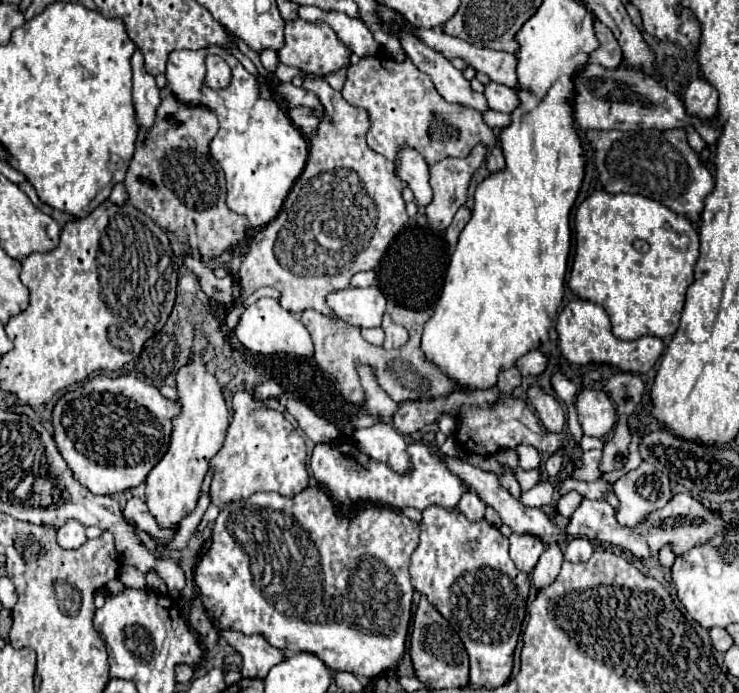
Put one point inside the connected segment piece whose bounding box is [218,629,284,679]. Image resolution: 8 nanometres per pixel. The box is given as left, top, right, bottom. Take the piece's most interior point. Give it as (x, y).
(259, 657)

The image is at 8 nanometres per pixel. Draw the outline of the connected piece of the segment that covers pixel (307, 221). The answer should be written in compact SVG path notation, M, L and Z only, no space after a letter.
M304 79L302 87L314 93L322 105L322 109L312 111L312 115L318 119L318 127L316 135L308 139L308 161L302 175L290 189L276 219L260 227L252 237L248 253L244 255L244 261L238 269L238 283L242 287L242 295L234 303L242 305L260 287L274 287L278 289L278 301L286 311L300 315L306 309L312 309L330 319L336 319L334 311L326 303L326 297L334 291L348 289L354 273L376 269L390 241L408 223L404 199L400 195L406 183L398 181L398 177L394 175L392 161L374 153L366 145L364 135L370 127L370 121L364 109L352 107L348 101L344 101L340 91L334 91L324 79Z

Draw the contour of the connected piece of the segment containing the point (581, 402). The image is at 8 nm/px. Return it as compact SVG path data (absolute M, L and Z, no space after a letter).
M580 391L576 397L578 421L582 425L584 435L602 439L614 429L616 409L610 397L602 391Z

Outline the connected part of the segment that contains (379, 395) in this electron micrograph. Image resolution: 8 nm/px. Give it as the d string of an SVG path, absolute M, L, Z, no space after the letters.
M366 365L358 367L358 375L362 381L362 387L366 391L366 403L364 409L371 415L378 415L380 417L391 417L397 411L398 405L386 395L382 393L382 389L378 389L378 383L372 375L372 369Z

